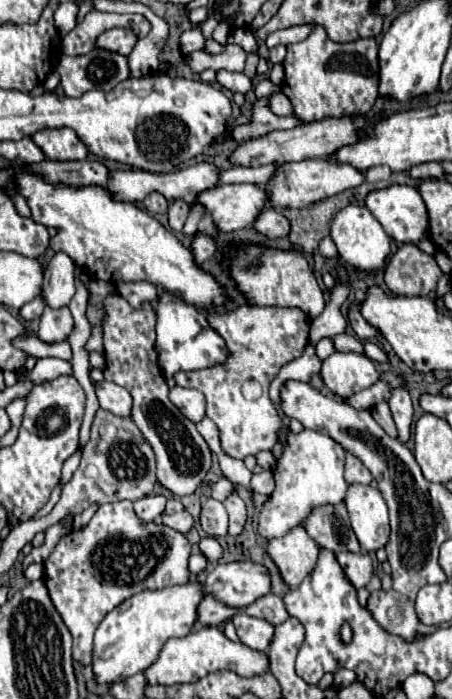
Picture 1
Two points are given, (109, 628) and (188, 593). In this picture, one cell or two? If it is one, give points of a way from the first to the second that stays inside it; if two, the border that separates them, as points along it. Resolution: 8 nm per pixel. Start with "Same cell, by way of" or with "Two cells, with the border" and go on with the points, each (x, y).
Same cell, by way of (114, 632)

